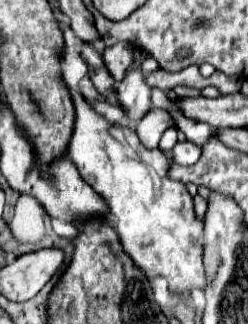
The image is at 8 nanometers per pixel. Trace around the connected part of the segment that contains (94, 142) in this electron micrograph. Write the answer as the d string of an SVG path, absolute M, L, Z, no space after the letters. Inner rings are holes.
M71 92L75 104L75 124L73 134L67 146L69 158L77 164L79 174L89 186L93 186L107 202L109 212L115 216L117 234L121 236L123 250L133 258L133 262L149 276L165 276L169 282L169 290L177 294L187 294L195 288L205 288L205 268L203 268L203 246L199 236L203 232L203 224L195 218L193 198L187 192L183 182L169 178L169 158L161 150L149 150L141 146L137 132L127 126L109 124L101 114L97 114L89 102L79 94ZM145 184L161 184L159 190L147 188Z

